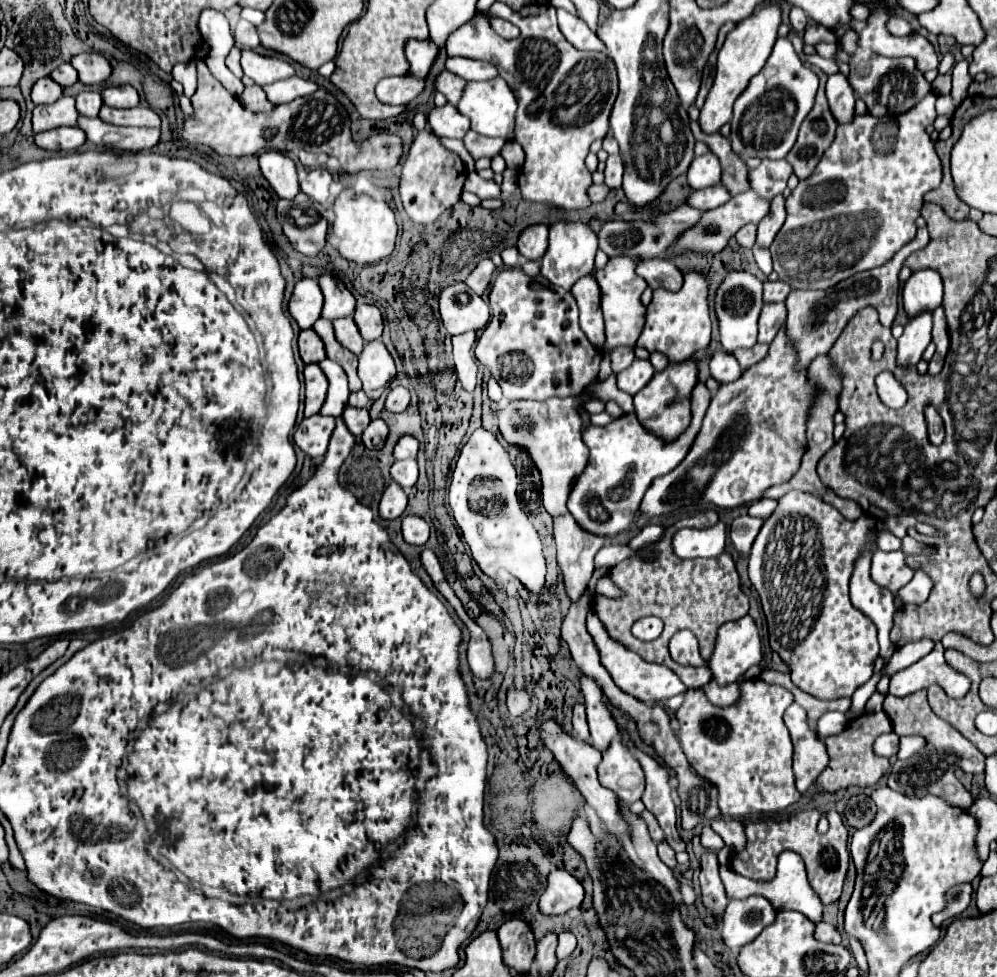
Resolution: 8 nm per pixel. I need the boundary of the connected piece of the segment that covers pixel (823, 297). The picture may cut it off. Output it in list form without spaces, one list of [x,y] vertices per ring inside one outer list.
[[[919,228],[917,236],[905,244],[887,264],[879,268],[871,268],[867,272],[859,272],[843,282],[839,282],[835,288],[823,290],[791,290],[787,296],[787,338],[791,340],[795,352],[797,352],[797,362],[795,370],[805,370],[819,354],[827,354],[841,330],[845,328],[847,320],[865,306],[873,306],[879,312],[879,322],[889,328],[895,314],[897,314],[897,294],[899,294],[899,270],[903,268],[903,260],[917,250],[923,250],[929,244],[929,234],[927,228]]]

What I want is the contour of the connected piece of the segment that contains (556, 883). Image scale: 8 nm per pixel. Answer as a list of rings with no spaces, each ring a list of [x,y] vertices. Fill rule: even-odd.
[[[553,870],[547,878],[547,888],[539,898],[539,910],[543,914],[565,914],[571,908],[579,908],[583,902],[583,886],[567,870]]]

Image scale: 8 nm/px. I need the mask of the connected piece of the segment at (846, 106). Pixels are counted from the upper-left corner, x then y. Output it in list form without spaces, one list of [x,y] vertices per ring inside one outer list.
[[[841,72],[829,76],[827,98],[829,98],[829,108],[831,108],[831,112],[839,124],[847,124],[853,120],[855,92]]]

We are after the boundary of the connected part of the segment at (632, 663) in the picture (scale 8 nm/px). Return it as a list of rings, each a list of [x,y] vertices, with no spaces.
[[[589,612],[589,616],[587,616],[587,630],[589,630],[589,634],[593,636],[593,640],[595,640],[597,648],[599,648],[601,664],[607,668],[607,672],[613,678],[613,682],[623,692],[635,696],[637,700],[641,700],[645,704],[657,704],[661,700],[667,700],[687,690],[679,677],[671,669],[660,664],[645,662],[639,654],[631,652],[621,640],[611,638],[609,632],[607,632],[607,628],[603,626],[603,622],[593,612]]]

